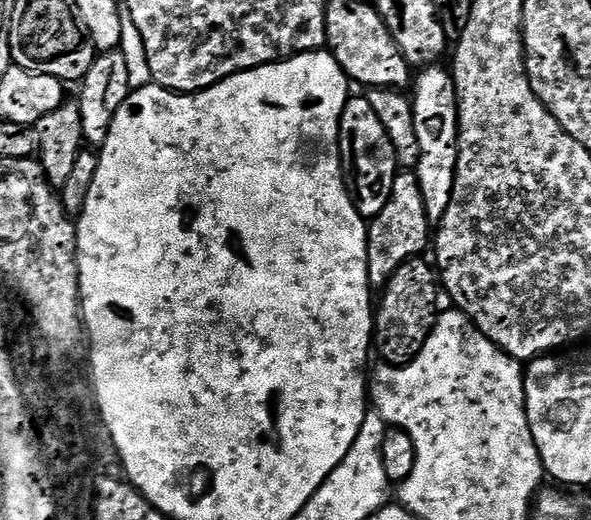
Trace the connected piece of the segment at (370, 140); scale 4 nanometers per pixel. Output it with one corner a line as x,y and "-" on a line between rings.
365,96
348,97
339,125
339,155
343,161
347,191
351,194
357,212
364,220
375,218
377,212
389,204
389,192
393,192
393,180
401,167
395,155
393,140
389,140
389,132
385,132
377,112
373,112

